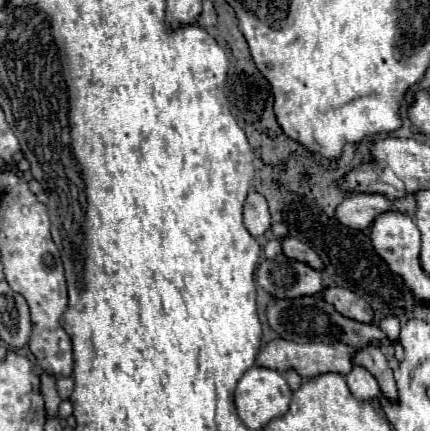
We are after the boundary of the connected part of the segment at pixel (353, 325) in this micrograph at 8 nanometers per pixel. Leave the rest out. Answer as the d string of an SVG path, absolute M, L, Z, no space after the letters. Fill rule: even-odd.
M299 297L299 299L281 299L275 301L269 309L267 309L267 319L271 323L271 327L289 341L295 343L347 343L355 349L363 349L371 343L393 343L377 325L367 325L367 323L359 323L353 319L347 319L343 315L339 315L335 311L335 307L331 307L325 299L321 297Z

